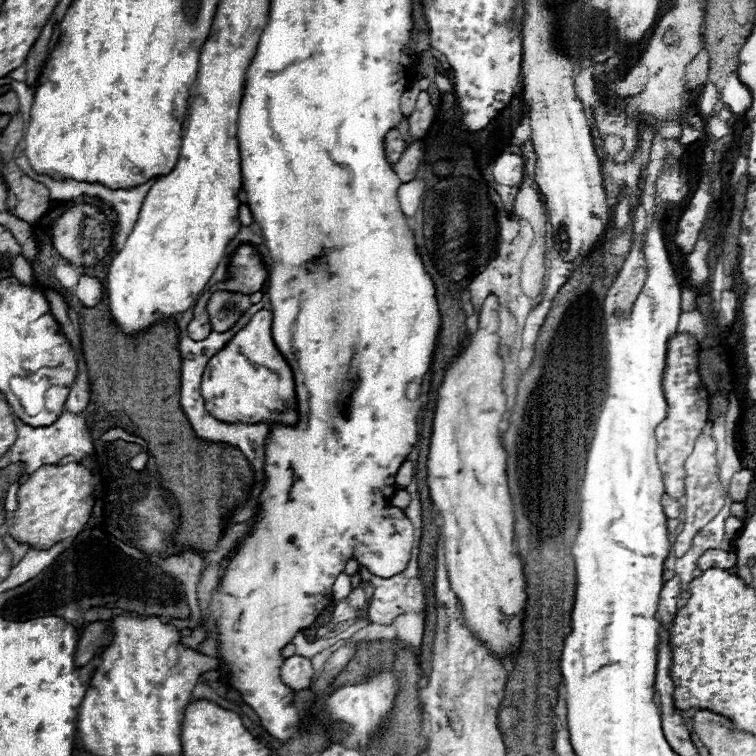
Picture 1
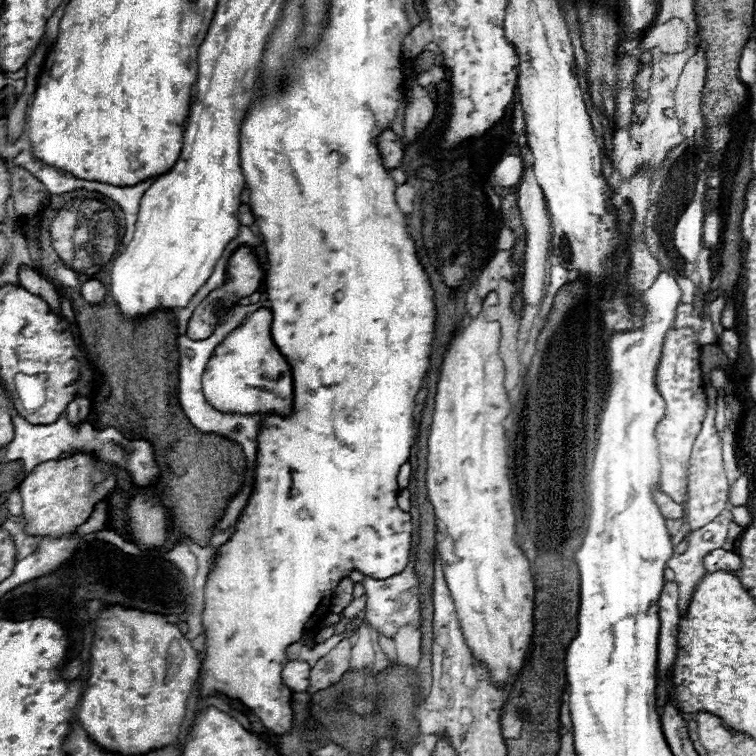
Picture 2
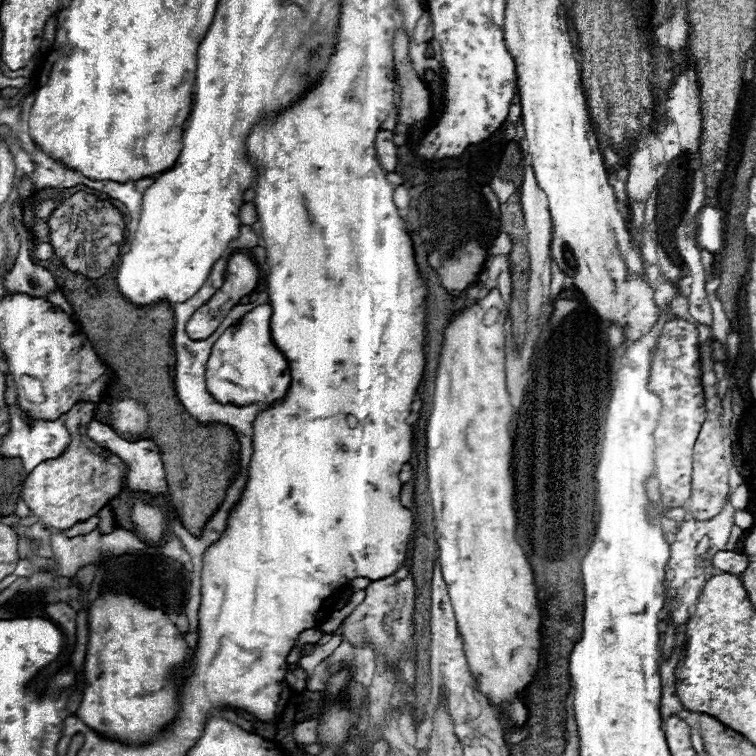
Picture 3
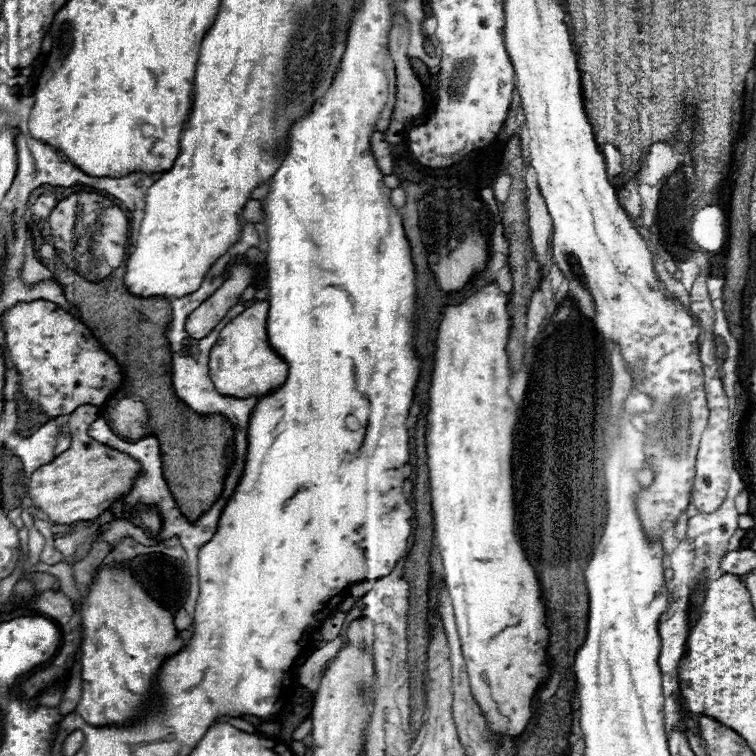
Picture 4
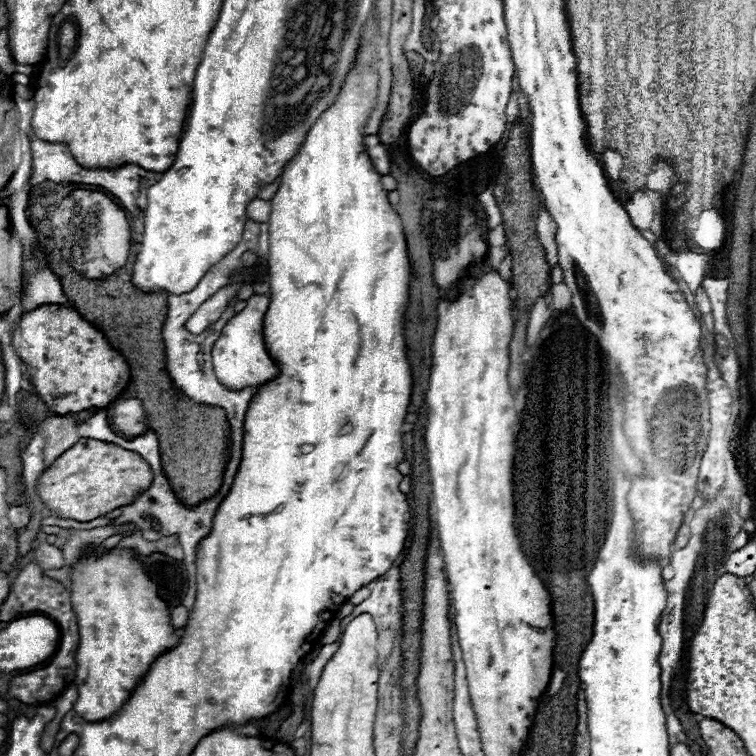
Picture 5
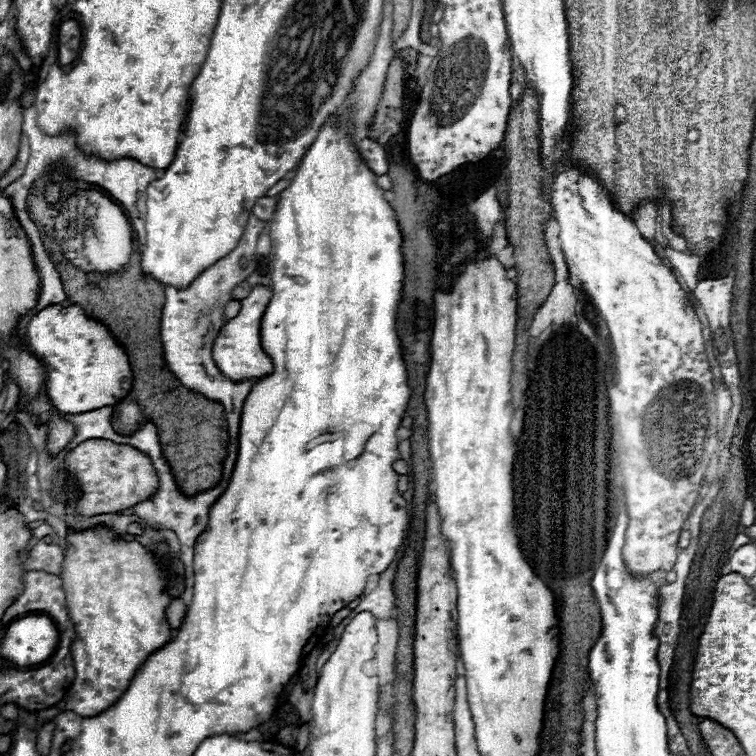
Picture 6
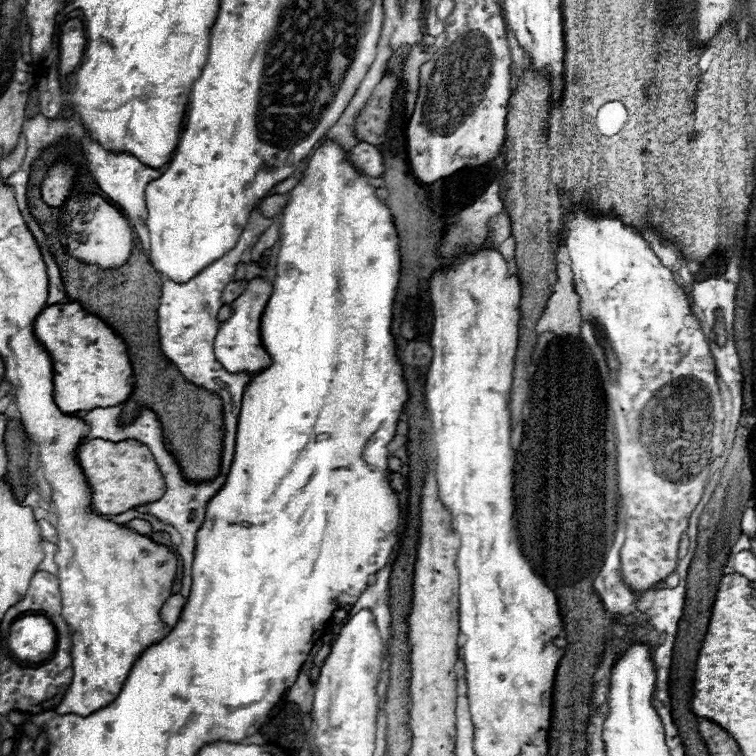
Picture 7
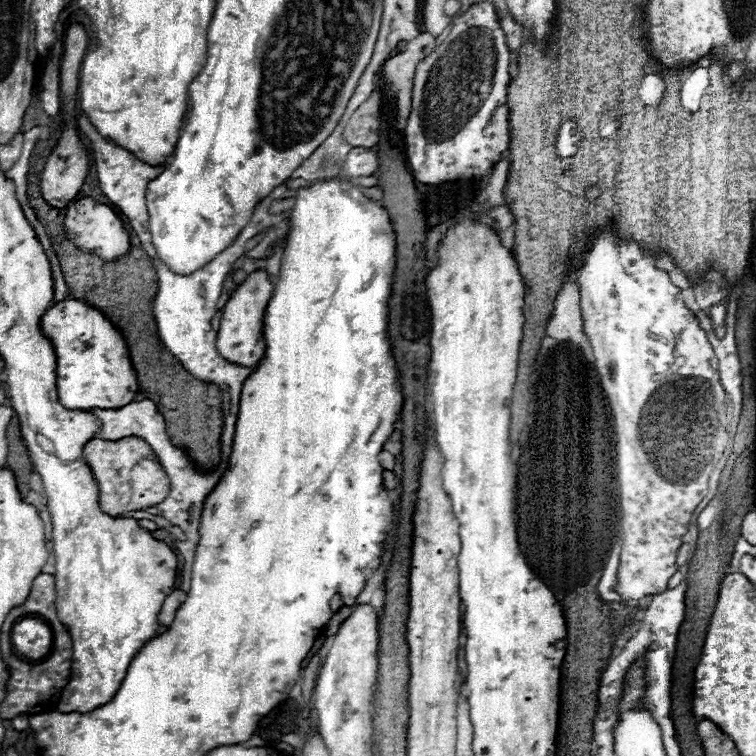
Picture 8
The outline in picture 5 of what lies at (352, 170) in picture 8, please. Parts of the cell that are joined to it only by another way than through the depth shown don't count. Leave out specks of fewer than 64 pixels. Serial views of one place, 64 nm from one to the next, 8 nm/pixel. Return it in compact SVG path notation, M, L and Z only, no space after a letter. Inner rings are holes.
M378 134L366 136L364 144L366 144L366 152L368 152L368 156L370 156L374 168L376 168L380 174L390 174L390 166L392 166L392 162L390 162L388 150L386 150L386 146L380 142Z

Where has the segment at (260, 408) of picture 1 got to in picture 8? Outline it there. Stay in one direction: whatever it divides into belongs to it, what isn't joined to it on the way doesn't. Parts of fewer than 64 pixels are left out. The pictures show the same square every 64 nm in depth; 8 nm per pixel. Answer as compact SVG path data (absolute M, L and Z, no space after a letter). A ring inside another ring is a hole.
M256 270L252 272L232 294L232 298L224 306L224 314L220 320L220 330L216 338L218 354L226 358L226 362L234 362L236 366L246 366L246 368L256 368L266 354L266 342L262 334L262 320L268 308L268 302L272 298L274 284L268 278L268 272Z

